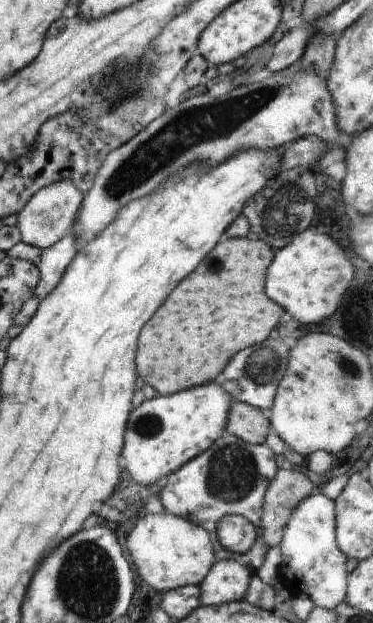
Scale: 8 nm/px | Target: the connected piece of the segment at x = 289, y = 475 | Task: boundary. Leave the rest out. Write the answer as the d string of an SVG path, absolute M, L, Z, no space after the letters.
M278 468L264 494L260 537L268 548L280 545L292 512L312 493L311 480L295 470Z

